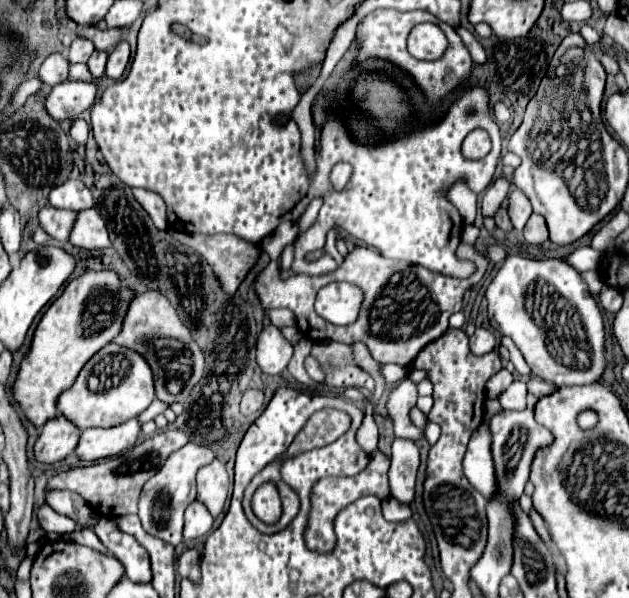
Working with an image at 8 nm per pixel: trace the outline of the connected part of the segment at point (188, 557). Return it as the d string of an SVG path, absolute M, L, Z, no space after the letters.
M186 550L178 560L176 560L176 572L182 578L190 578L190 580L198 580L198 560L200 560L200 552L194 550Z

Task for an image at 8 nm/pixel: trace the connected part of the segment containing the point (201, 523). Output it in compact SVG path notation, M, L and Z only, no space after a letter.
M194 500L186 508L186 516L184 516L184 540L204 538L210 532L212 522L214 518L210 516L208 508L200 500Z

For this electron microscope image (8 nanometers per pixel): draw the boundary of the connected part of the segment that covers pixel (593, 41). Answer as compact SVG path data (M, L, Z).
M584 24L584 26L580 28L580 36L586 40L588 46L596 46L596 44L600 42L600 38L602 38L602 36L600 36L594 28L590 28L588 24Z

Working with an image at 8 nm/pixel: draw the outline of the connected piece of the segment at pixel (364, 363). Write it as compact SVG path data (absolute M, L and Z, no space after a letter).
M354 344L352 352L354 352L354 362L374 378L374 382L376 382L376 390L374 392L380 390L380 396L382 396L382 392L384 392L384 378L378 374L380 364L372 360L372 356L370 356L370 352L368 352L368 348L364 344Z

